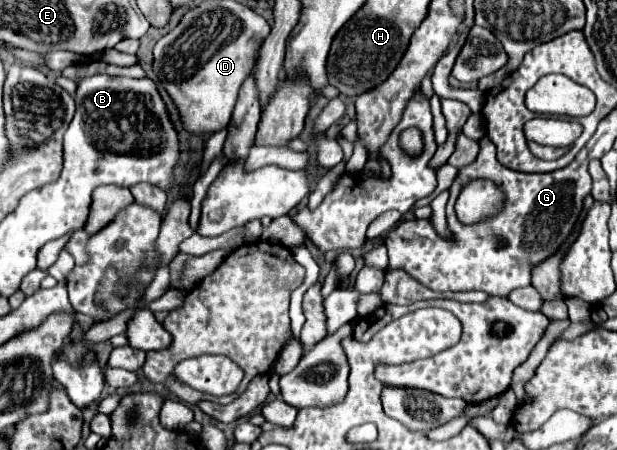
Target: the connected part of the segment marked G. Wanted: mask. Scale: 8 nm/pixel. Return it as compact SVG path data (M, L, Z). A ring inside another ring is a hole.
M483 137L479 143L479 157L471 165L459 169L453 185L449 187L451 197L447 201L447 225L451 235L441 237L429 219L401 221L401 225L391 229L383 239L385 247L389 249L389 271L401 269L433 291L485 291L489 295L505 297L509 295L509 291L529 285L531 281L519 281L519 275L523 275L523 271L529 271L531 265L553 255L569 237L581 213L583 197L591 193L587 157L591 147L595 145L595 137L565 169L557 169L555 173L529 175L503 167L495 157L495 145L487 137ZM473 179L493 181L505 195L505 203L495 217L465 225L457 219L453 205L463 185Z

